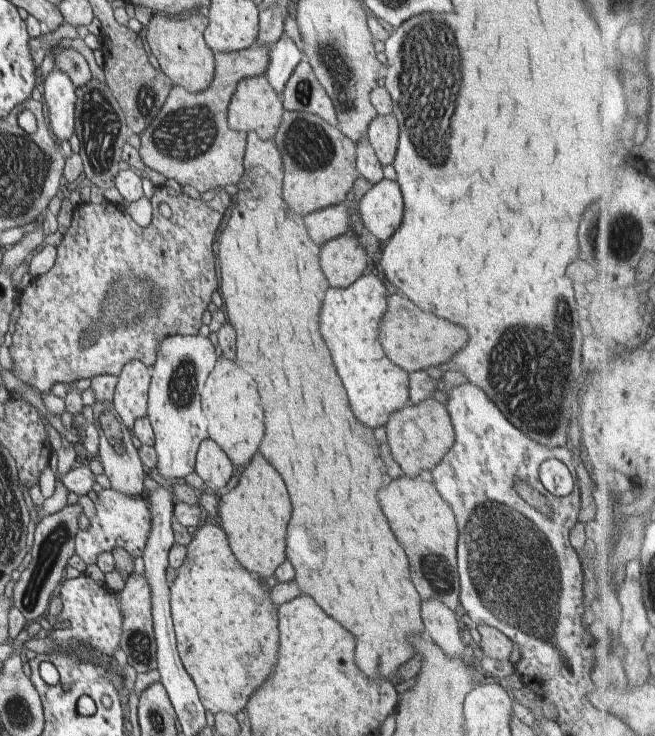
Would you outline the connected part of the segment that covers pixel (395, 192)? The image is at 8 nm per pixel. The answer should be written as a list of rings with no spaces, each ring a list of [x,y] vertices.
[[[382,179],[373,184],[359,201],[358,212],[360,214],[356,217],[356,227],[364,227],[379,241],[386,242],[400,228],[404,218],[404,198],[397,181]]]

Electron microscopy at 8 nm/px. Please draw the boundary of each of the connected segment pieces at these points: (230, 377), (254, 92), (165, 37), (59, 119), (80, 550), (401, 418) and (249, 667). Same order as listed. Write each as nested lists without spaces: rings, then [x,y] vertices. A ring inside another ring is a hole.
[[[218,358],[216,368],[207,378],[205,388],[201,392],[202,407],[208,422],[209,438],[232,460],[237,471],[248,466],[252,456],[258,452],[258,446],[264,438],[264,414],[260,406],[260,394],[252,376],[248,376],[236,362],[226,358]],[[218,398],[226,398],[226,402],[218,402]]]
[[[258,74],[258,76],[250,76],[250,78],[240,80],[229,101],[228,126],[230,130],[244,133],[254,131],[264,140],[274,139],[284,116],[285,108],[282,101],[283,97],[270,86],[266,74]]]
[[[194,8],[182,15],[154,13],[148,24],[144,40],[158,60],[160,68],[174,85],[182,86],[188,92],[202,92],[210,86],[215,74],[215,53],[206,44],[204,33],[208,19]]]
[[[54,70],[44,79],[44,102],[48,108],[50,128],[60,141],[68,141],[75,133],[76,87],[62,72]]]
[[[104,489],[97,495],[98,498],[94,502],[96,514],[89,519],[90,526],[86,530],[78,529],[76,532],[75,554],[87,565],[96,563],[96,558],[102,552],[112,552],[116,548],[124,548],[134,559],[141,557],[152,528],[152,514],[146,497],[131,498],[114,489]]]
[[[434,397],[420,404],[408,404],[402,410],[394,412],[386,422],[386,436],[388,436],[388,446],[392,450],[394,460],[398,462],[402,472],[410,478],[414,478],[420,470],[431,471],[436,468],[456,440],[447,406]]]
[[[220,524],[198,526],[193,536],[192,542],[187,544],[186,560],[177,568],[178,577],[169,587],[176,648],[186,672],[196,684],[205,710],[215,715],[219,712],[235,715],[245,710],[252,690],[256,690],[256,686],[268,678],[272,666],[276,664],[278,606],[272,604],[268,590],[260,583],[259,577],[238,562]]]

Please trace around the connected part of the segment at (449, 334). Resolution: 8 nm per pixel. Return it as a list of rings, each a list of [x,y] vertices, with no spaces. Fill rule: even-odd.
[[[400,294],[388,296],[388,308],[380,320],[378,330],[380,330],[380,342],[386,356],[396,366],[408,372],[416,372],[422,368],[426,370],[428,366],[438,366],[448,362],[452,358],[452,352],[460,350],[460,346],[464,346],[466,342],[464,328],[444,318],[438,318],[434,314],[426,314],[424,310],[420,310]]]

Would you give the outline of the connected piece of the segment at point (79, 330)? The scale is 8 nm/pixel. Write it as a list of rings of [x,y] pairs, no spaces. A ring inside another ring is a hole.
[[[165,186],[156,187],[151,199],[153,221],[148,228],[142,228],[132,220],[126,205],[104,199],[102,204],[90,201],[76,206],[72,226],[57,247],[54,266],[48,272],[33,277],[28,287],[20,292],[17,302],[20,315],[9,348],[14,376],[41,396],[53,394],[52,388],[58,382],[70,385],[82,378],[117,377],[131,360],[139,360],[152,368],[158,346],[165,337],[198,335],[203,324],[202,312],[207,310],[212,292],[219,290],[212,242],[232,201],[233,197],[223,190],[206,202],[184,193],[172,198]],[[161,203],[170,206],[170,218],[165,218],[158,211]]]

